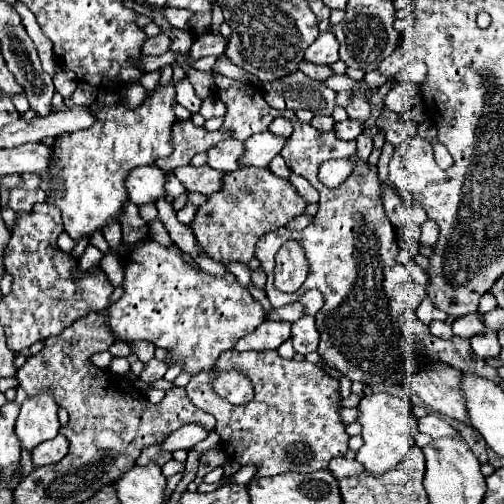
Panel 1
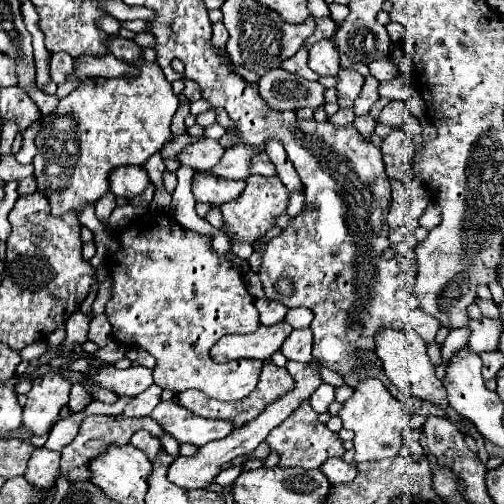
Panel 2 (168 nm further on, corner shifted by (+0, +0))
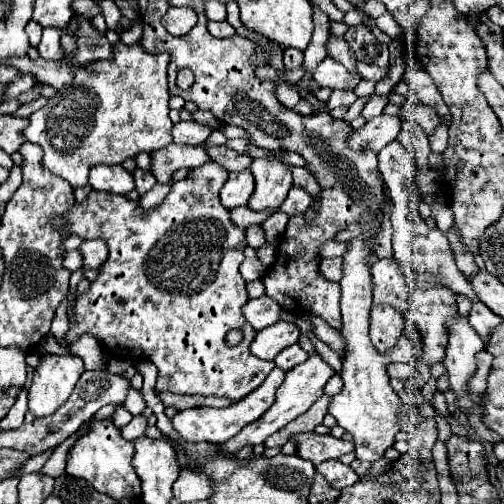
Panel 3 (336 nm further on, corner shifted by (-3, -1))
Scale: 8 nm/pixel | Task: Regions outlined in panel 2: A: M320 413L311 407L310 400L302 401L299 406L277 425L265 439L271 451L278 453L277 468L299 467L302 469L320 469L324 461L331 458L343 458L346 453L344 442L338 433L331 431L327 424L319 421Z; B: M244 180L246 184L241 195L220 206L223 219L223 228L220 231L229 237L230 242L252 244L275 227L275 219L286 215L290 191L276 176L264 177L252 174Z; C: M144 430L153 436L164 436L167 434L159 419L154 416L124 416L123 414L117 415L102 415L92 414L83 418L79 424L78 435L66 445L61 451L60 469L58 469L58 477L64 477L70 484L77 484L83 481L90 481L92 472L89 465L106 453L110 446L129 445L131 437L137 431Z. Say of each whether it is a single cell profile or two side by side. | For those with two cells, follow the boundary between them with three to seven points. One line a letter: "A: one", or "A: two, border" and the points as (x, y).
A: one
B: one
C: one

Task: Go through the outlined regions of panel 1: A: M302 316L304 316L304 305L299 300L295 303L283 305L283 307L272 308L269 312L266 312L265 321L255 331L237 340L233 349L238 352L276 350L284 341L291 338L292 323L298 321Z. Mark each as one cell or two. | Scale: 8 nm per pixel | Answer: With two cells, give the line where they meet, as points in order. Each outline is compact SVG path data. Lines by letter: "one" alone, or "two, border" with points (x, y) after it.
A: two, border (265, 318), (287, 320), (291, 324)

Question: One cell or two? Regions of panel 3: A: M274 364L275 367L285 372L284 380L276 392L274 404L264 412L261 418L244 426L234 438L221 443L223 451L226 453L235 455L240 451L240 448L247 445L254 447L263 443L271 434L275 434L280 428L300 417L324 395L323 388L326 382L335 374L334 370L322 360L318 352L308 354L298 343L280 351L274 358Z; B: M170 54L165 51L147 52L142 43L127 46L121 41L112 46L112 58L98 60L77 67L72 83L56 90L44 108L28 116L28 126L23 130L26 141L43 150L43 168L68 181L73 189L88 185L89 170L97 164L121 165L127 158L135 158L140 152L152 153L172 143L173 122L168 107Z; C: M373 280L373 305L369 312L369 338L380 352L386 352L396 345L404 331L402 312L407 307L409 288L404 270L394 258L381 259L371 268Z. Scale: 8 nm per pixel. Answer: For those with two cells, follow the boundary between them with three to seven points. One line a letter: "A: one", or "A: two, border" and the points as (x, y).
A: two, border (309, 354), (303, 362), (298, 363), (285, 373)
B: one
C: two, border (372, 305), (389, 304), (401, 313)

